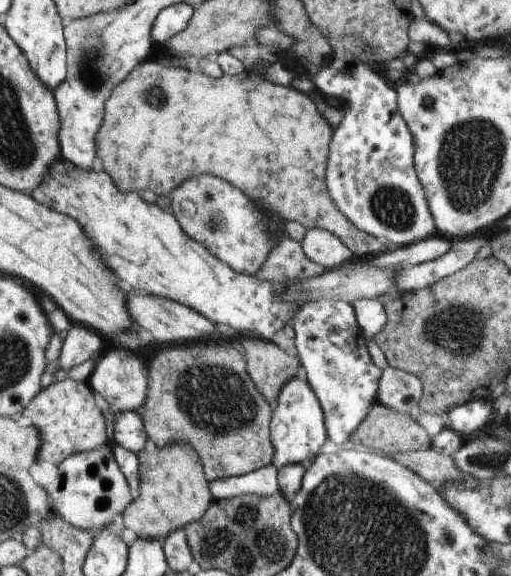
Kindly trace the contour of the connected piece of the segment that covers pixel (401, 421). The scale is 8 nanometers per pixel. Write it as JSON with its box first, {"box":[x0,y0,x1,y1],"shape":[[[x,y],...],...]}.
{"box":[351,401,429,455],"shape":[[[379,401],[371,405],[367,417],[361,421],[361,425],[351,437],[351,444],[357,448],[371,449],[371,451],[395,455],[395,453],[405,453],[405,451],[429,450],[429,435],[425,431],[421,422],[417,422],[411,414],[401,413],[384,406]]]}

